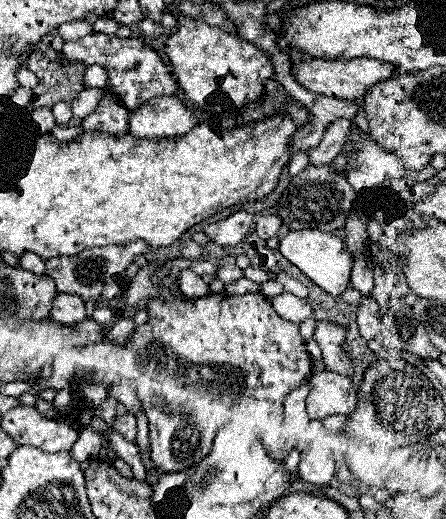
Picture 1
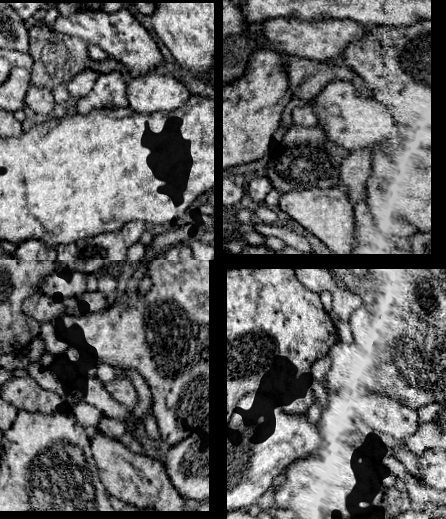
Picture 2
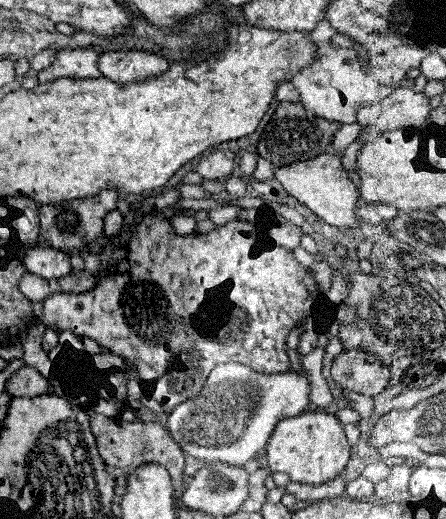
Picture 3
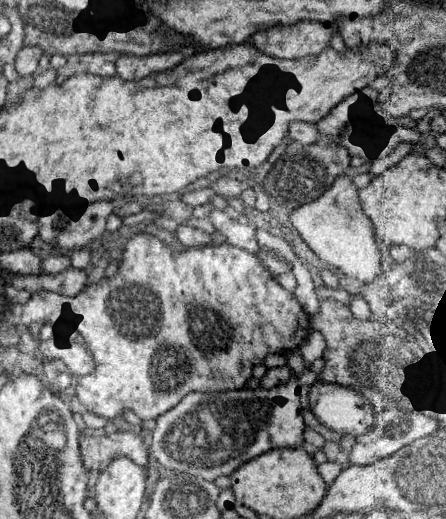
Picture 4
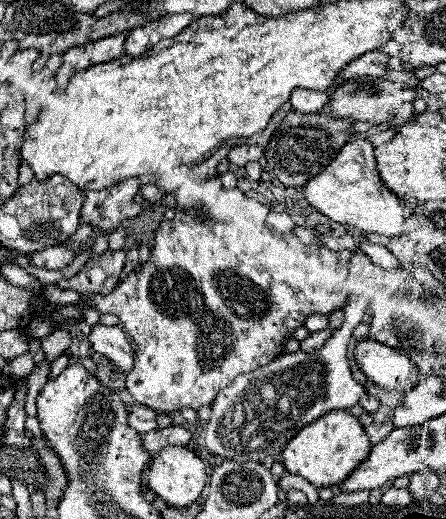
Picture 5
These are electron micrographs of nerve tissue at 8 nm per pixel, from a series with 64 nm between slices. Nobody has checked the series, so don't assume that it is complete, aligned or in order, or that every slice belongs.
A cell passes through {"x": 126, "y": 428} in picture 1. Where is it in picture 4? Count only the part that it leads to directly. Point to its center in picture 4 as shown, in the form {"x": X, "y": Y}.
{"x": 80, "y": 363}

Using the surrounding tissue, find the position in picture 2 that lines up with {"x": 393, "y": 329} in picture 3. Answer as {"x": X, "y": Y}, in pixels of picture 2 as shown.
{"x": 413, "y": 375}

